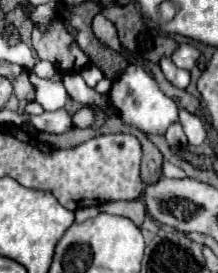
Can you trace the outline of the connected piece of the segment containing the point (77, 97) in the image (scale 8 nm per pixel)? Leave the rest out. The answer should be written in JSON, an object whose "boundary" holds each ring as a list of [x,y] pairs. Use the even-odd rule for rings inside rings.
{"boundary":[[[66,73],[64,75],[64,87],[70,95],[70,99],[86,105],[86,103],[100,103],[100,93],[96,93],[94,89],[90,89],[84,79],[80,77],[80,73]]]}

